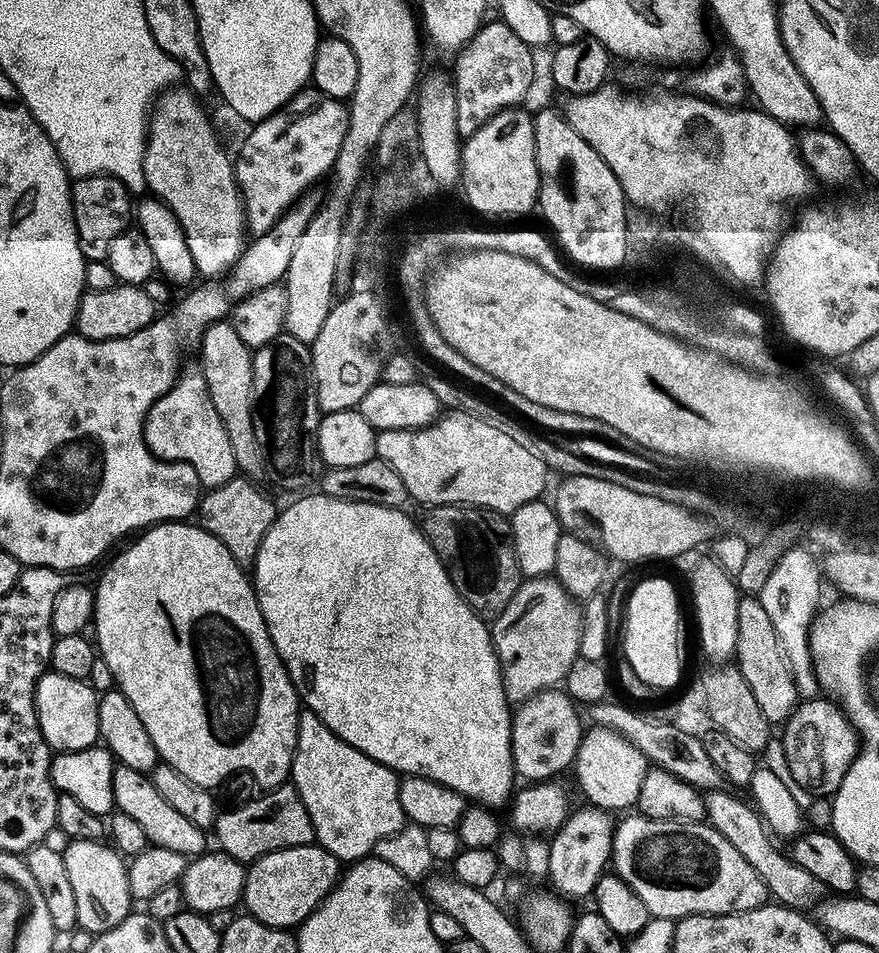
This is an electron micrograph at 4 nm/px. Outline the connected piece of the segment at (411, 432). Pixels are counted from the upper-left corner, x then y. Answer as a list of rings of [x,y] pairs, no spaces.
[[[445,411],[443,415],[437,419],[435,424],[429,424],[427,428],[407,428],[406,430],[386,430],[385,432],[376,433],[376,456],[384,460],[390,466],[394,466],[394,471],[398,473],[398,478],[402,478],[402,482],[406,482],[406,490],[409,497],[413,501],[421,500],[424,506],[435,506],[437,504],[470,504],[474,508],[489,508],[491,512],[501,514],[511,514],[514,510],[518,510],[518,506],[526,506],[526,502],[541,499],[544,488],[544,475],[546,469],[534,454],[523,446],[518,446],[510,435],[506,434],[504,429],[498,426],[490,426],[489,423],[482,422],[481,418],[472,417],[466,412]]]

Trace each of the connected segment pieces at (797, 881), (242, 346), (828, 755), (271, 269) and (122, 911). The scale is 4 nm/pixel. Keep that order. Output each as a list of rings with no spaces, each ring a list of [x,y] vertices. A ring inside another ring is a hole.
[[[712,790],[704,796],[707,823],[711,824],[714,830],[718,830],[718,834],[722,834],[722,838],[726,838],[726,842],[730,842],[730,846],[734,846],[734,850],[738,850],[738,854],[742,854],[742,858],[746,858],[746,862],[754,866],[754,870],[758,870],[758,876],[762,878],[762,882],[766,882],[769,893],[779,903],[785,906],[804,906],[800,904],[808,904],[811,900],[823,901],[826,885],[814,878],[810,870],[802,870],[802,866],[798,866],[791,855],[784,853],[783,856],[768,841],[769,829],[757,809],[747,799],[744,801],[728,791]]]
[[[225,318],[222,320],[215,320],[204,329],[204,333],[200,335],[198,351],[200,351],[198,367],[206,378],[206,386],[208,387],[208,393],[210,394],[210,402],[214,402],[214,410],[218,410],[218,418],[222,418],[222,426],[226,426],[226,438],[230,438],[230,446],[234,446],[234,462],[236,463],[237,469],[239,469],[241,473],[247,474],[249,477],[256,478],[256,475],[260,472],[260,464],[262,468],[262,445],[260,441],[256,439],[256,415],[252,413],[254,410],[254,370],[252,369],[253,349],[248,348],[246,342],[242,342],[242,338],[238,338],[238,330],[234,330],[231,319]]]
[[[808,698],[788,717],[782,728],[786,762],[796,782],[813,794],[834,794],[858,751],[856,729],[839,704],[828,698]]]
[[[312,194],[305,195],[277,220],[271,230],[255,237],[245,247],[238,262],[226,276],[228,296],[232,302],[239,302],[262,288],[279,285],[287,277],[290,258],[294,258],[294,250],[298,250],[298,238],[302,238],[302,230],[306,230],[306,226],[316,214],[317,207],[317,197],[312,197]]]
[[[68,840],[65,845],[62,851],[66,875],[70,878],[70,886],[74,886],[74,903],[78,906],[77,925],[93,934],[118,926],[118,922],[125,920],[134,908],[125,857],[98,840]]]

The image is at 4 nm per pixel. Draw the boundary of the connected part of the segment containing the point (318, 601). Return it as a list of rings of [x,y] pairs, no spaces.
[[[323,494],[315,495],[304,496],[301,500],[294,501],[289,508],[281,507],[277,511],[275,522],[270,526],[266,538],[262,538],[262,546],[250,572],[262,618],[282,658],[284,669],[288,671],[288,677],[291,678],[296,693],[300,695],[303,707],[314,713],[335,736],[362,750],[362,754],[382,762],[397,774],[425,776],[442,786],[450,786],[450,790],[463,796],[465,801],[475,802],[489,810],[497,810],[503,804],[505,807],[514,795],[512,779],[516,780],[518,776],[511,754],[514,712],[504,693],[499,658],[496,657],[492,634],[485,617],[477,614],[460,597],[460,589],[454,580],[452,584],[453,573],[445,568],[425,538],[419,523],[415,519],[411,520],[407,511],[370,502],[346,502]]]

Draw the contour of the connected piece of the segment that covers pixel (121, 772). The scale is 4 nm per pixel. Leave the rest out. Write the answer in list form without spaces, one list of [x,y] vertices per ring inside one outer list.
[[[117,763],[112,769],[112,789],[116,803],[115,811],[135,818],[146,833],[149,845],[178,851],[187,858],[204,855],[209,847],[208,840],[204,837],[207,836],[205,829],[194,826],[194,822],[189,822],[179,810],[174,810],[174,806],[170,806],[170,802],[166,802],[166,798],[162,798],[162,794],[154,790],[151,775],[130,770],[130,766]]]

